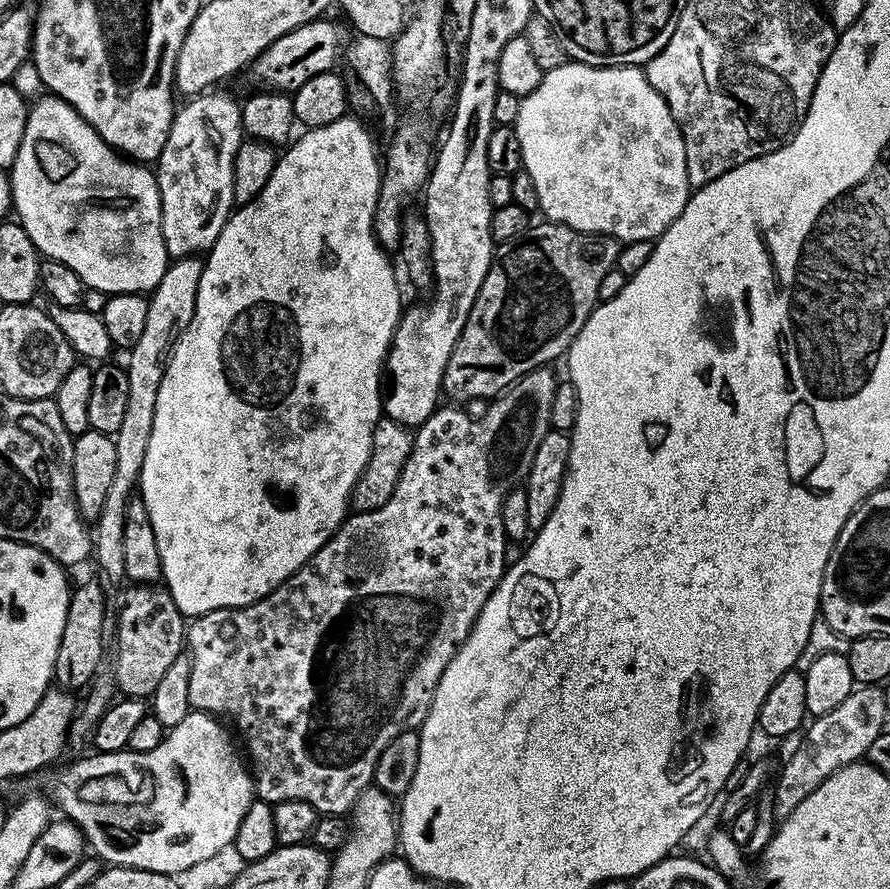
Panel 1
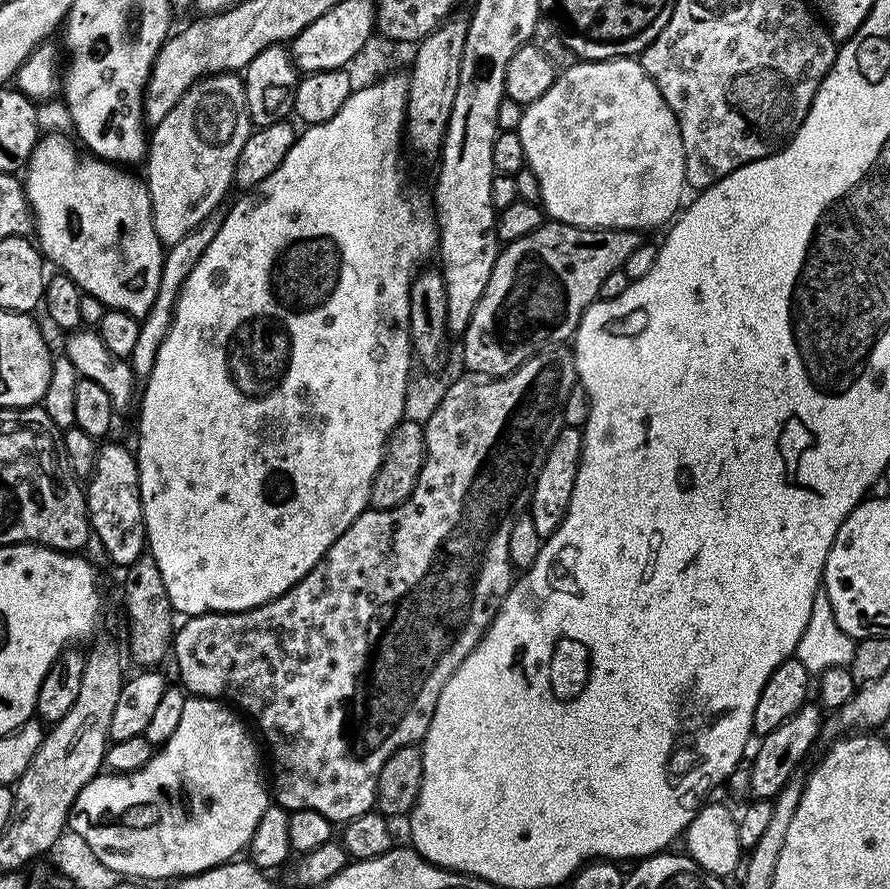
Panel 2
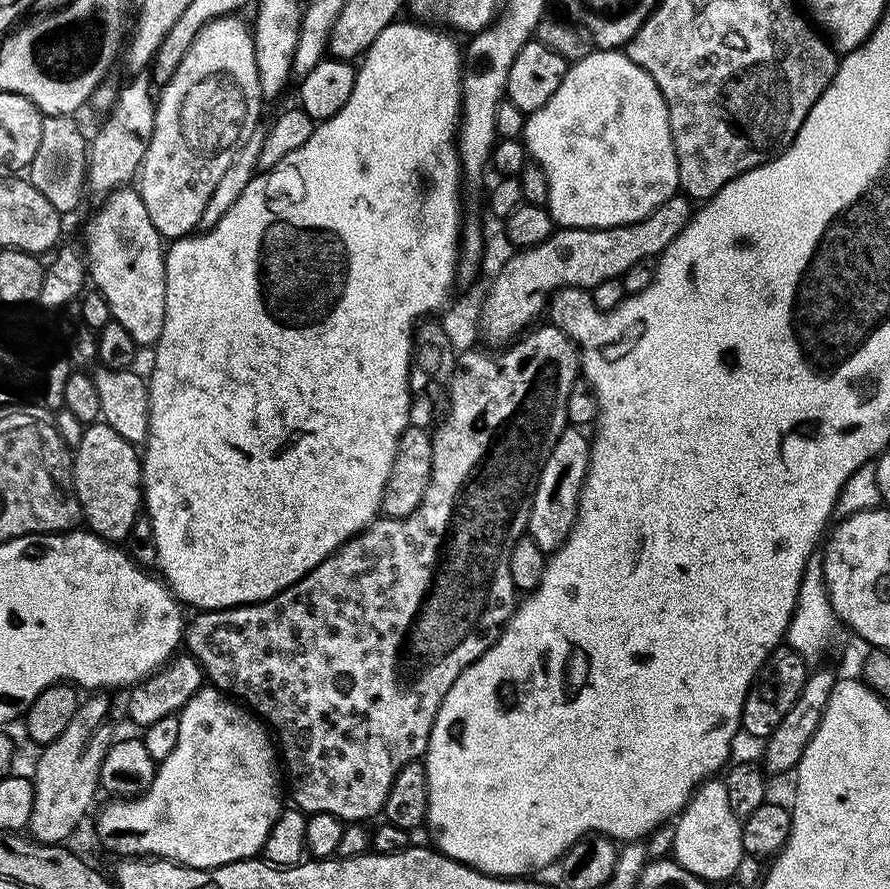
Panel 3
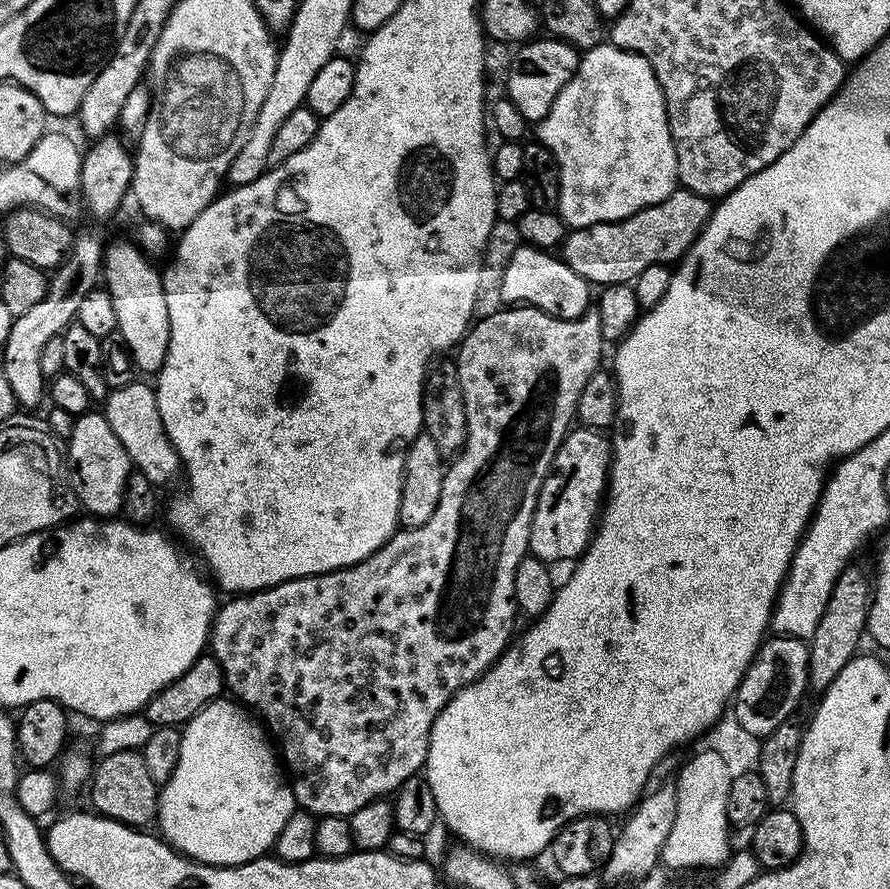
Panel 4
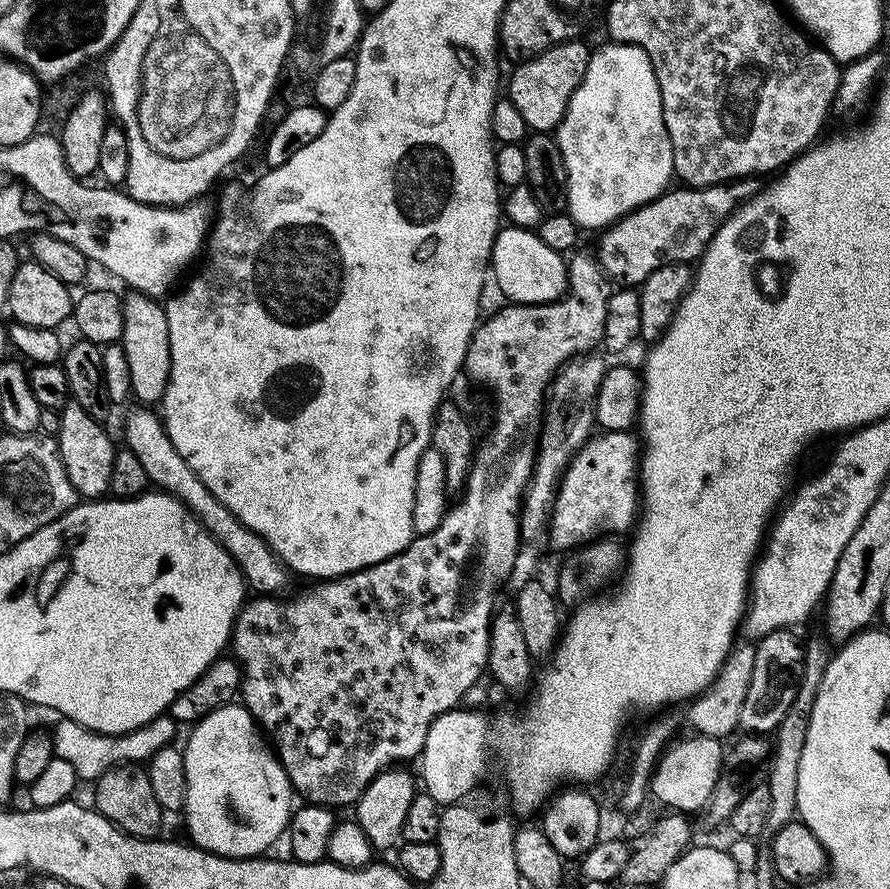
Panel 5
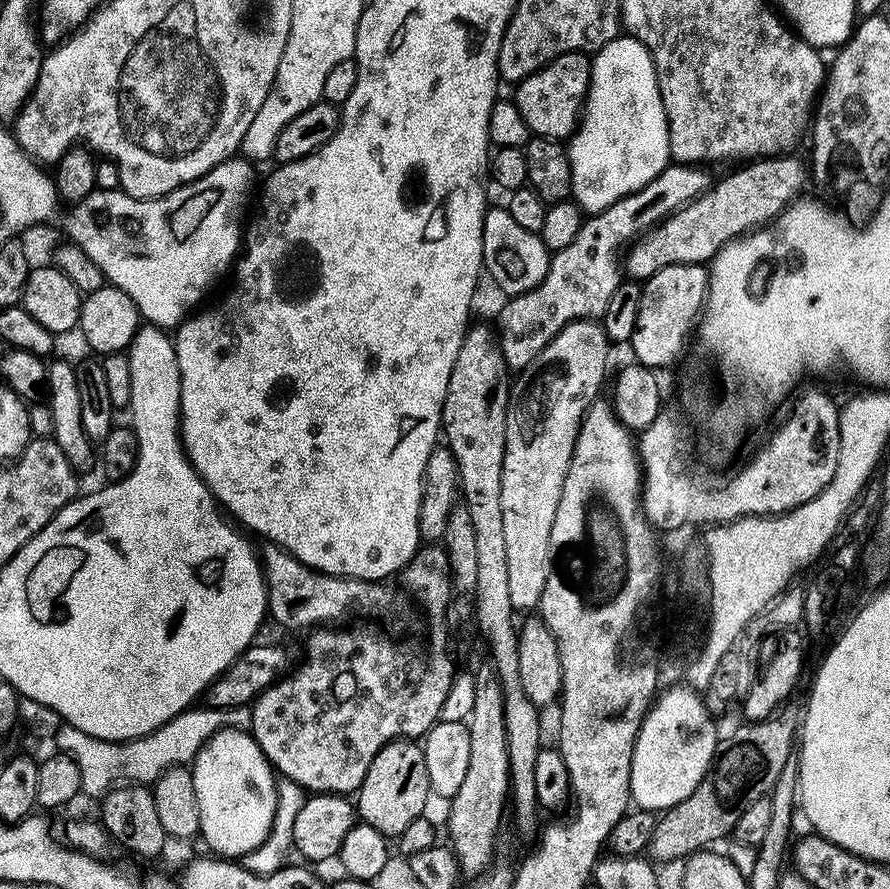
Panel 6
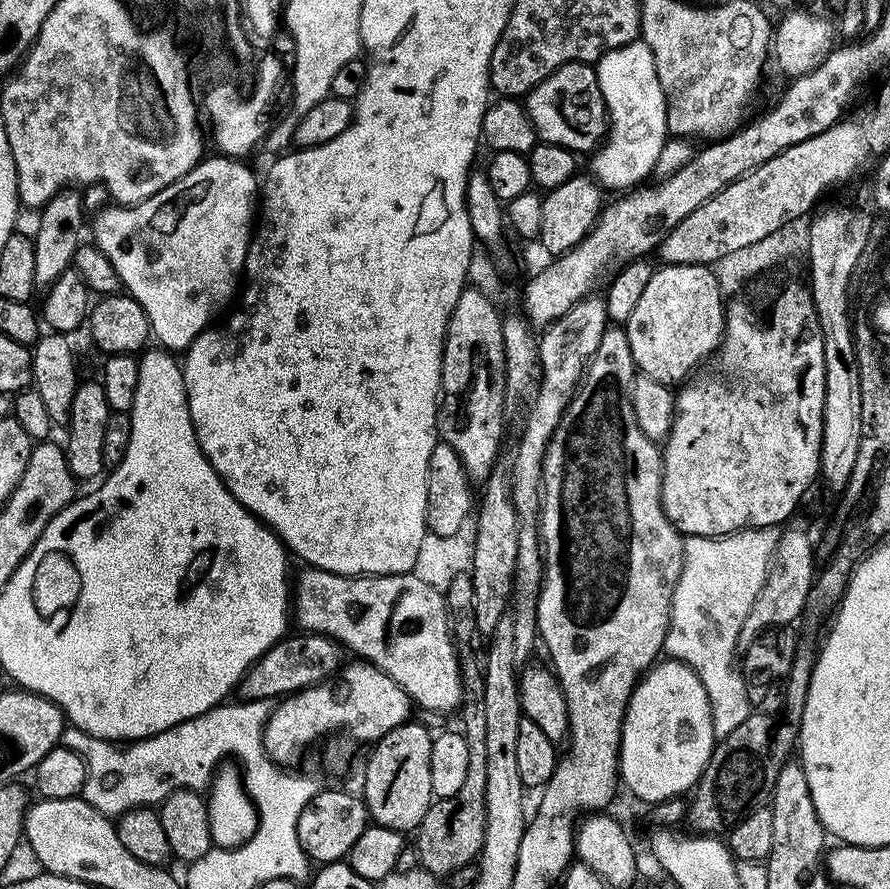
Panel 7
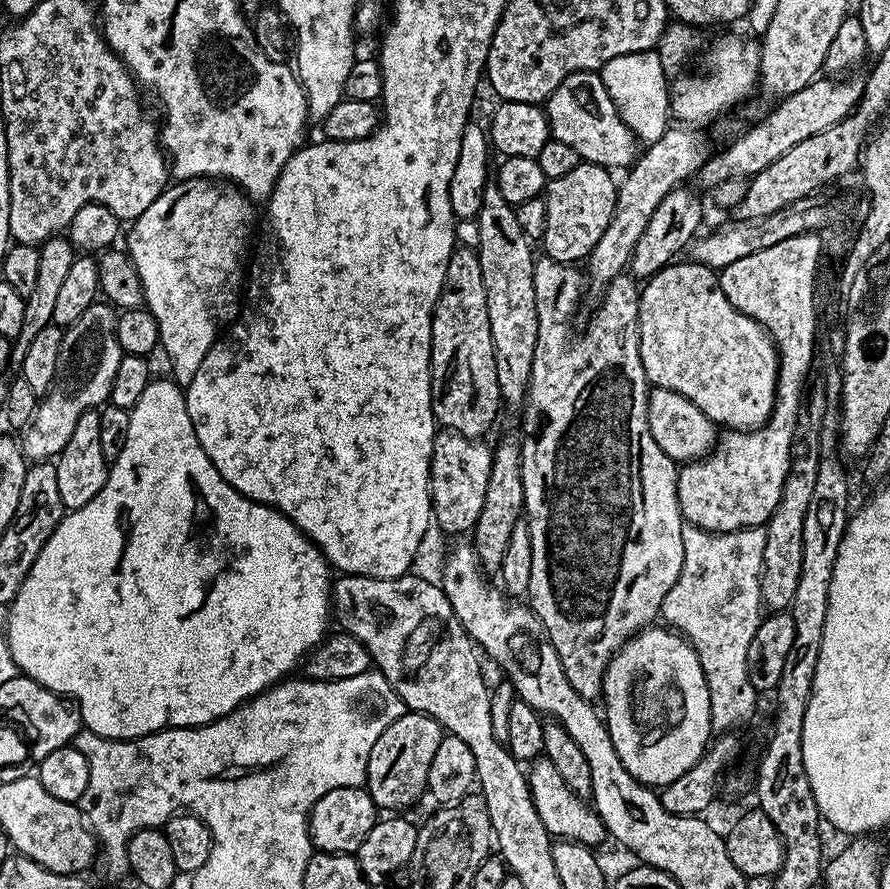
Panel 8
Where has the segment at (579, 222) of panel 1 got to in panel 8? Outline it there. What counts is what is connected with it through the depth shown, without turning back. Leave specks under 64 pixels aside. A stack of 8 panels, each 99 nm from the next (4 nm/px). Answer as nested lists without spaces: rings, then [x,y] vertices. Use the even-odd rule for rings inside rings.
[[[659,51],[610,58],[610,62],[599,69],[599,73],[618,110],[620,121],[635,134],[637,141],[647,146],[662,138],[670,127],[670,80],[664,75]]]

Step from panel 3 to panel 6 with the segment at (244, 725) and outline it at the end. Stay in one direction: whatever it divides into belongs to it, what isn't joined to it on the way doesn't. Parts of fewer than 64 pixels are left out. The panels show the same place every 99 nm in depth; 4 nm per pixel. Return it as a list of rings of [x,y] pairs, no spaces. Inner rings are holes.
[[[225,726],[210,737],[191,765],[198,794],[200,836],[220,858],[243,858],[262,846],[276,817],[278,776],[251,731]]]

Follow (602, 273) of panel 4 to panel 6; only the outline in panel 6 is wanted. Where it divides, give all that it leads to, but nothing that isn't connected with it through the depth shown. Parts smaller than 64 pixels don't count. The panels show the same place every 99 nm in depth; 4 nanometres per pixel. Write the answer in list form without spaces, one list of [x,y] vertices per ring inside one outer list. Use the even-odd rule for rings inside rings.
[[[781,154],[779,156],[766,156],[745,163],[737,172],[724,176],[720,181],[713,183],[707,192],[695,196],[688,204],[683,204],[679,210],[667,216],[661,224],[649,228],[643,236],[636,237],[627,249],[622,260],[622,268],[628,272],[633,281],[643,282],[648,280],[662,266],[674,266],[675,264],[702,264],[707,265],[722,246],[726,246],[732,240],[738,239],[744,233],[753,231],[763,225],[769,224],[775,216],[781,216],[788,205],[801,195],[804,188],[804,172],[806,176],[806,164],[796,157],[796,154]]]

